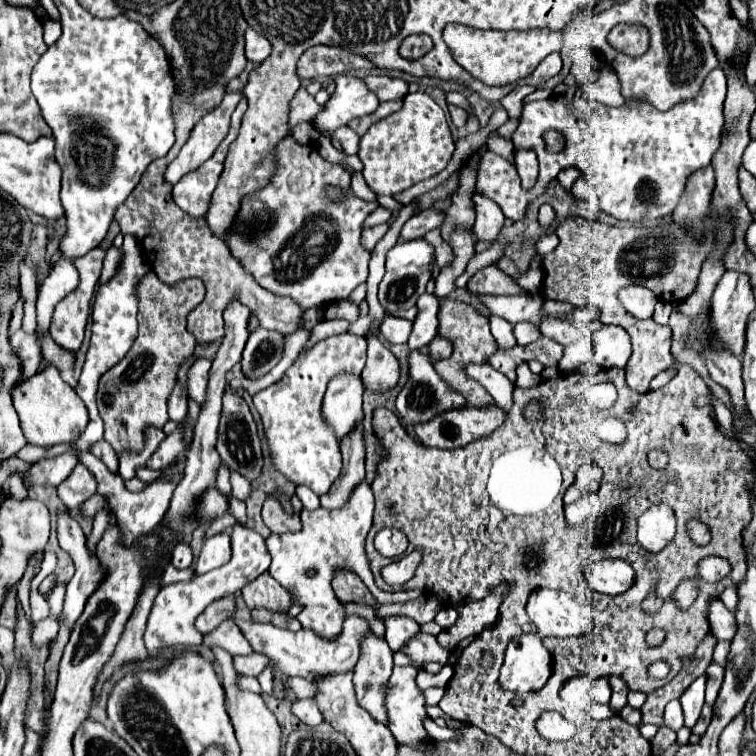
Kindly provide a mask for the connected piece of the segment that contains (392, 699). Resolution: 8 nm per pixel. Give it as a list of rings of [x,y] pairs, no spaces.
[[[412,665],[406,667],[394,667],[392,677],[388,679],[388,691],[386,691],[386,701],[384,707],[388,711],[388,729],[392,731],[392,735],[396,737],[398,743],[406,743],[406,745],[416,745],[416,743],[426,743],[428,733],[424,731],[422,719],[428,717],[426,715],[426,701],[422,691],[416,687],[414,679],[416,679],[418,671]]]

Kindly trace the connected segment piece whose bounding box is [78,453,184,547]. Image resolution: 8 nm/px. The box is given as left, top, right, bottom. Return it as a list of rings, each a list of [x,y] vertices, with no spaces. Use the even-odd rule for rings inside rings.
[[[80,453],[78,457],[80,457],[80,463],[86,465],[86,469],[94,473],[96,483],[98,483],[98,491],[96,493],[104,497],[106,511],[112,515],[112,523],[118,527],[118,531],[120,531],[120,543],[124,543],[124,547],[132,547],[144,533],[148,535],[162,521],[162,517],[164,517],[166,509],[168,509],[172,491],[174,491],[176,483],[182,477],[182,471],[184,471],[184,457],[182,457],[182,459],[176,461],[176,469],[168,471],[170,473],[168,481],[164,481],[164,479],[162,481],[154,481],[144,491],[130,493],[130,491],[126,491],[124,481],[120,479],[120,475],[110,473],[108,467],[100,459],[96,459],[92,453]]]

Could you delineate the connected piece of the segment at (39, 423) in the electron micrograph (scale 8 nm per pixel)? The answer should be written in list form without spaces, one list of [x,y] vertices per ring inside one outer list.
[[[46,367],[42,373],[36,373],[22,385],[12,387],[12,403],[20,417],[20,427],[24,437],[32,445],[52,447],[60,443],[72,443],[78,439],[80,431],[84,431],[88,423],[88,411],[76,391],[62,381],[56,367]]]

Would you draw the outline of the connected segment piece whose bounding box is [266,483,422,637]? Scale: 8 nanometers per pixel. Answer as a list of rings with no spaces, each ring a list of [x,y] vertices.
[[[360,483],[350,501],[336,511],[302,511],[302,529],[298,533],[272,533],[266,539],[266,547],[272,555],[270,563],[270,575],[282,585],[290,595],[294,597],[294,603],[302,603],[302,611],[298,615],[298,621],[302,627],[314,629],[320,637],[332,637],[339,635],[346,613],[339,600],[332,591],[332,573],[338,567],[348,567],[354,573],[360,575],[372,597],[376,599],[376,607],[388,605],[388,603],[404,603],[414,601],[422,595],[420,589],[412,591],[398,591],[398,593],[384,593],[376,587],[372,579],[372,571],[364,553],[364,539],[372,525],[372,511],[374,511],[374,495],[372,489],[366,483]]]

